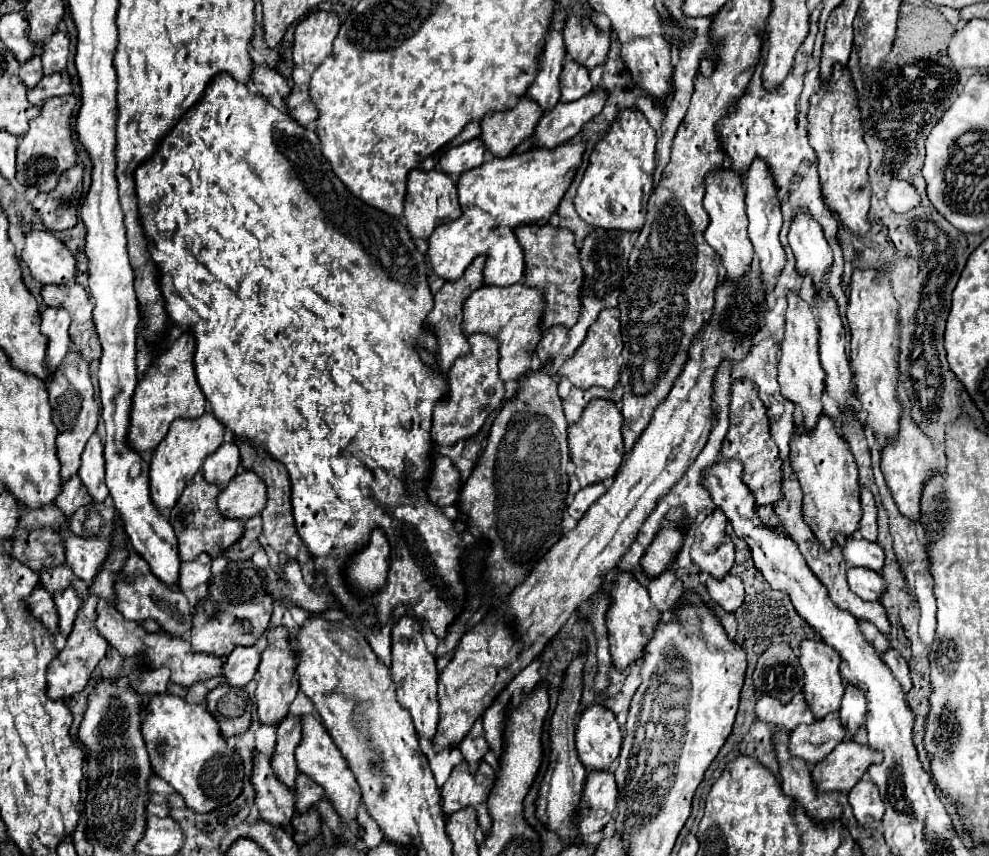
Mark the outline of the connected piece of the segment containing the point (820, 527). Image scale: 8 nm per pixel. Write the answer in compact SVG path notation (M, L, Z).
M822 415L814 431L804 431L802 435L798 435L798 431L794 433L792 467L804 491L804 519L818 541L824 545L824 549L830 551L836 543L836 537L854 535L860 529L862 519L856 461L844 439L838 435L836 425L830 417Z

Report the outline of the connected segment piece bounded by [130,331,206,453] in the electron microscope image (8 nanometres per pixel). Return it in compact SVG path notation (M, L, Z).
M184 331L166 351L154 357L150 369L138 381L138 387L132 399L132 415L130 415L130 445L138 453L154 451L158 443L166 437L170 423L174 419L178 417L196 419L204 413L206 399L196 381L194 351L196 351L194 335Z

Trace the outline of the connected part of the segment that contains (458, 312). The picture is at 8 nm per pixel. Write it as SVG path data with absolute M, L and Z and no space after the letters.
M478 255L478 257L470 263L470 267L464 271L464 275L462 275L458 281L446 281L444 287L434 295L434 309L428 313L426 325L430 325L430 327L434 329L434 333L436 333L436 339L438 339L438 355L432 355L432 353L420 349L420 357L422 357L428 365L432 365L432 367L438 367L438 365L440 365L440 369L442 369L444 373L450 371L450 367L454 365L454 361L456 361L460 355L466 355L466 353L470 351L468 339L466 339L466 335L464 335L464 331L462 331L462 317L464 317L464 315L462 315L462 307L464 307L468 295L484 285L484 273L482 273L482 271L484 271L484 263L486 263L486 255Z

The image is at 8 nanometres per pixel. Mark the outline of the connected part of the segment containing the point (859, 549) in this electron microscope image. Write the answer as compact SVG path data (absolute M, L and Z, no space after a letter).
M856 537L846 539L842 553L844 553L848 567L866 567L876 573L882 571L884 559L886 559L886 555L878 543L870 543L870 541L856 539Z

